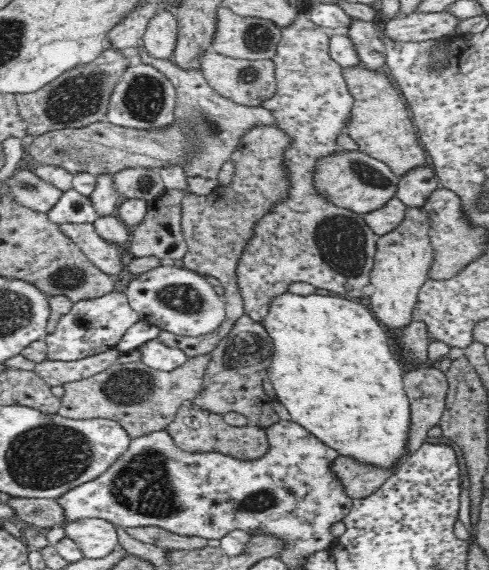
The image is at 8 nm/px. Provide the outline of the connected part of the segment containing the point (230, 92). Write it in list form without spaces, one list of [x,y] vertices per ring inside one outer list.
[[[211,48],[200,54],[199,70],[208,84],[220,96],[233,100],[236,104],[248,107],[260,106],[262,101],[268,100],[276,90],[274,81],[274,63],[272,59],[249,60],[230,58]]]

